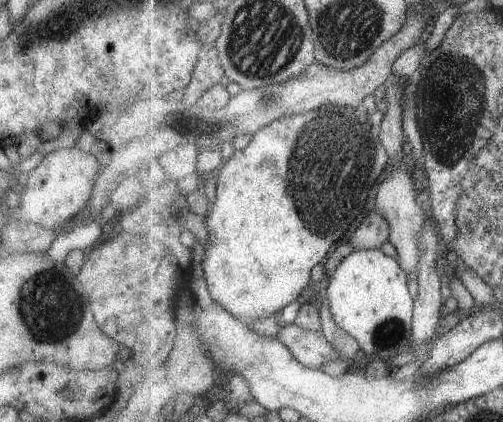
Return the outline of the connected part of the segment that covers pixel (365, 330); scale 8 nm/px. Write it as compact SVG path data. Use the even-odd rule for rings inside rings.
M379 248L351 249L351 253L340 262L328 281L327 301L334 321L358 340L362 356L372 360L379 358L388 363L412 345L416 299L412 299L412 293L408 291L408 275L398 260Z

